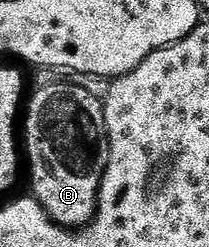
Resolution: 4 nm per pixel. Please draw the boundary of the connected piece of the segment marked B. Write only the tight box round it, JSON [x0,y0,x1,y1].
[23,81,109,227]

